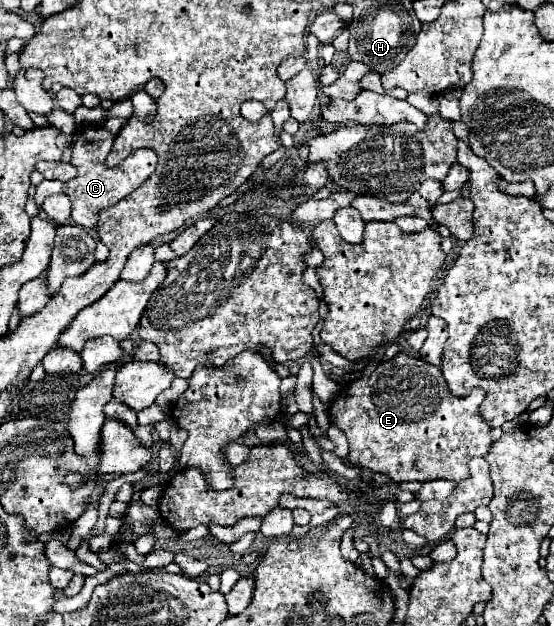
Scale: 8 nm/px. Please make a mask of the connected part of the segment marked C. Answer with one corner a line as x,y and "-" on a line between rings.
93,123
89,125
79,125
75,135
73,135
73,157
71,157
71,165
77,167
77,177
65,183
65,195
71,197
71,219
85,227
85,229
93,229
97,225
99,213
111,205
115,205
117,201
121,201
123,197
127,197
131,191
135,191
137,183
135,183
135,169
125,169
127,163
121,163
117,167
107,167
105,159
111,151
115,135
109,133
103,127
97,127

